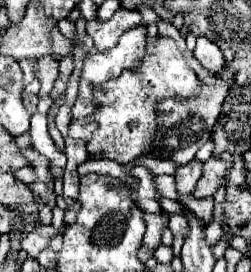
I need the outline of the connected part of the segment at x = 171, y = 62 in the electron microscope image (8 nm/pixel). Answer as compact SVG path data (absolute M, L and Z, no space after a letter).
M147 40L147 50L137 72L123 72L117 80L109 80L95 92L93 120L99 128L87 142L87 152L99 158L109 158L119 164L129 164L151 150L151 140L157 130L155 102L165 96L191 98L195 94L195 72L189 68L175 40Z

